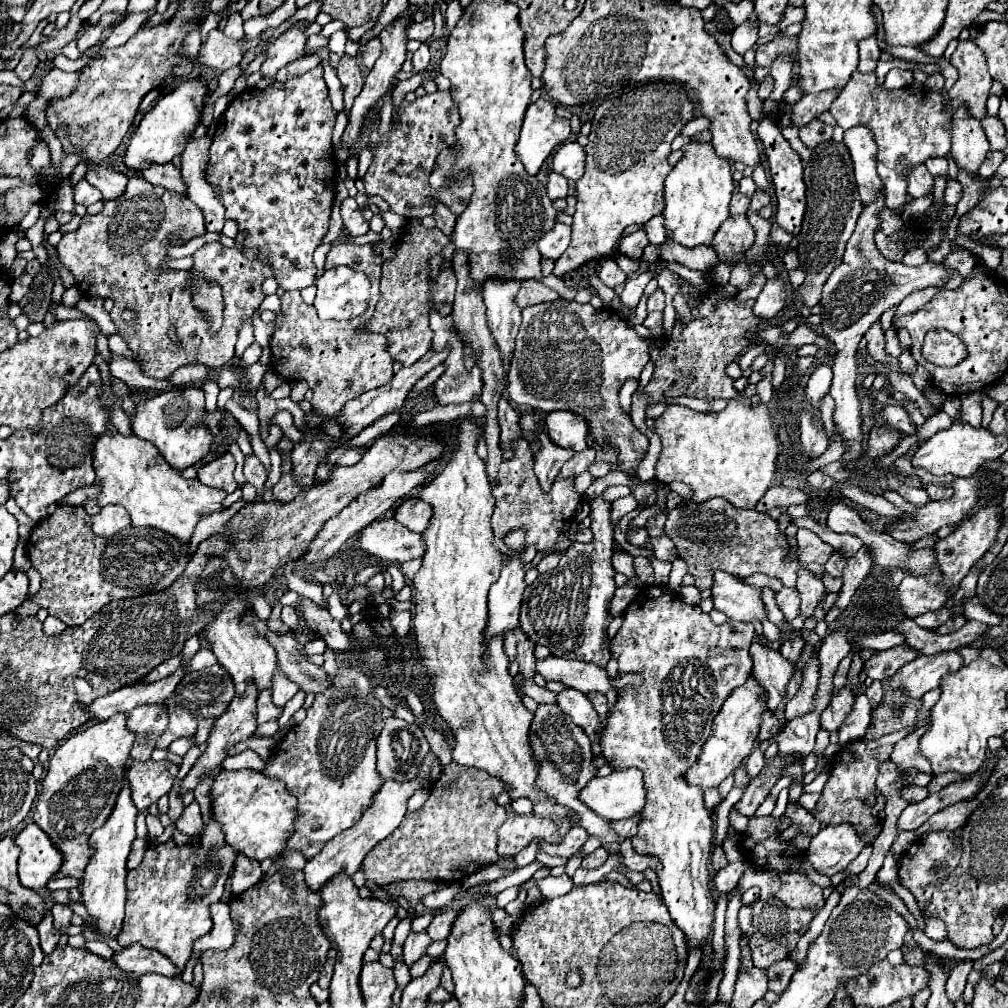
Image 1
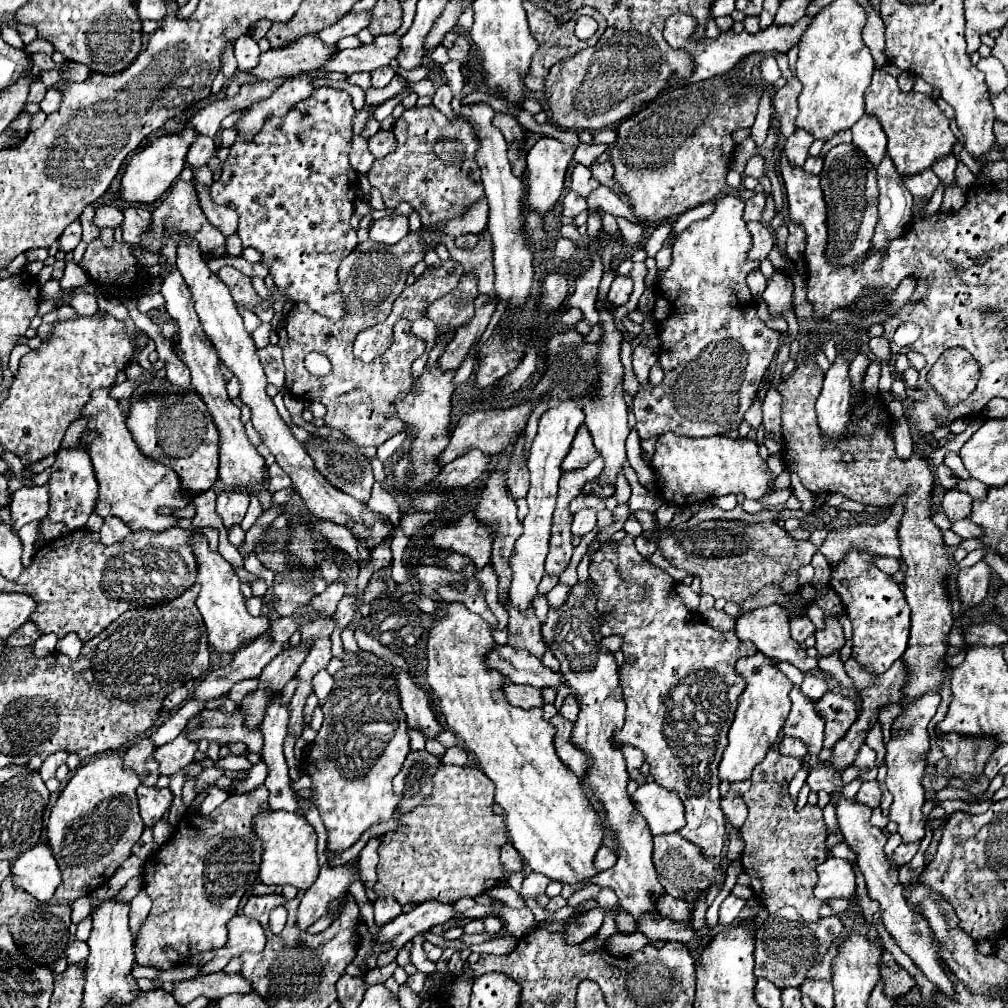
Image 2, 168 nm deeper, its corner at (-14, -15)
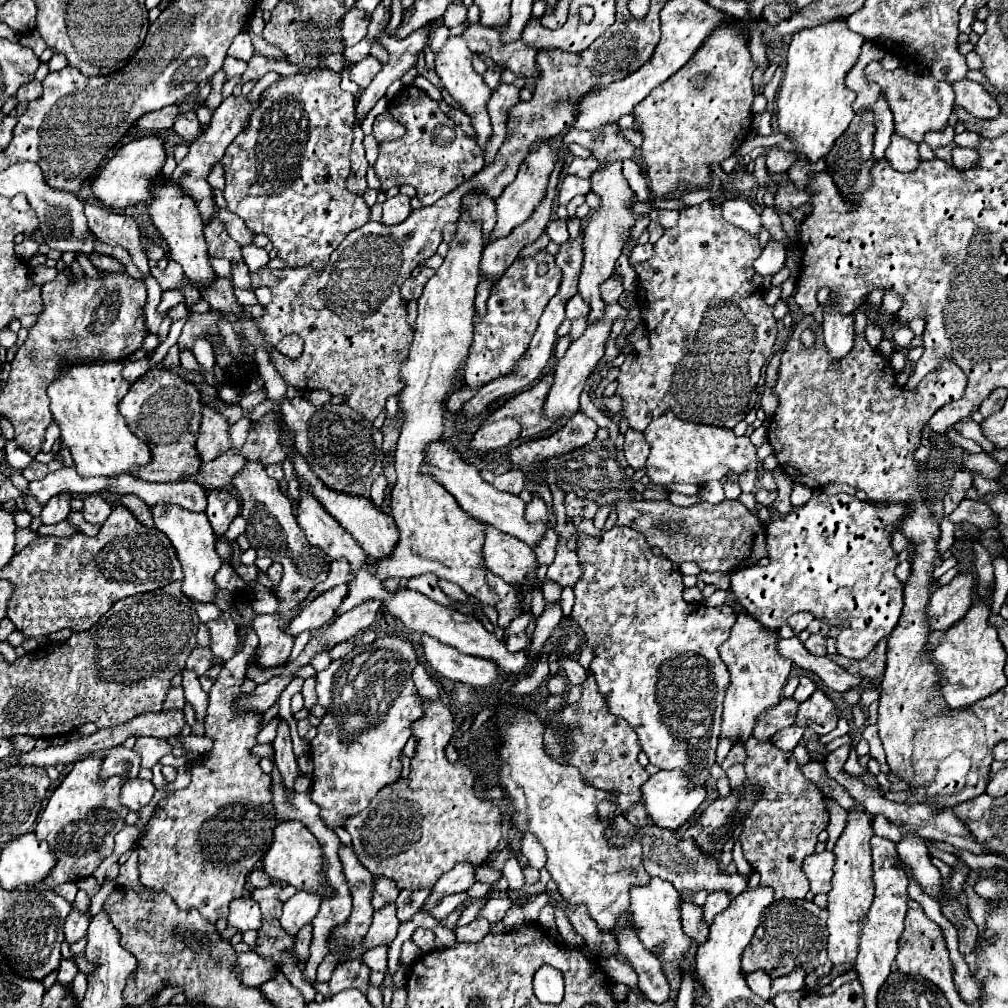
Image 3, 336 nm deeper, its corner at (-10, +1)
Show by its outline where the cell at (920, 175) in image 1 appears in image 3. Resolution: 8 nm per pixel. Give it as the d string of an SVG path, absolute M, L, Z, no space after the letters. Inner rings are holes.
M893 134L891 144L887 148L887 162L899 172L913 172L921 162L917 144L911 144L909 140L903 140Z

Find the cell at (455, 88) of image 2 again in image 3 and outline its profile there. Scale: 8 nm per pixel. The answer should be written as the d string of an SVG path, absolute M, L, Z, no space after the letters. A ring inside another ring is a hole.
M442 25L432 31L430 36L430 48L434 53L437 53L449 36L449 28Z

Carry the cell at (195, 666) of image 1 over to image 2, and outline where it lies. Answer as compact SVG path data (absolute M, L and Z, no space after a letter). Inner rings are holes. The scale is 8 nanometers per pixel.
M245 679L233 685L228 693L228 696L237 704L239 707L247 694L254 691L258 686L258 680Z

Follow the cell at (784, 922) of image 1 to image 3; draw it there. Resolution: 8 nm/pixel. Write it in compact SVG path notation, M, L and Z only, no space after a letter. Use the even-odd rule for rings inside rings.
M773 900L761 914L761 924L743 952L743 972L765 970L771 978L785 976L791 968L807 968L805 986L815 986L819 976L831 972L827 958L827 910L809 900Z

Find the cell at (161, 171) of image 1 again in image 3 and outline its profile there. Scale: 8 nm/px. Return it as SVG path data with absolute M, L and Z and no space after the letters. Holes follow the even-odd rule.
M217 208L217 216L219 216L219 220L225 224L229 236L239 242L239 246L253 242L253 234L247 232L245 222L239 220L239 216L233 214L229 208Z

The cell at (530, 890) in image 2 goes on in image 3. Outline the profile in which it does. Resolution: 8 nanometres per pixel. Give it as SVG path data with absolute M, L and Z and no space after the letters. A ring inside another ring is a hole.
M523 836L521 842L521 854L527 858L527 864L531 868L541 870L545 866L545 856L543 856L543 846L535 840L535 836Z

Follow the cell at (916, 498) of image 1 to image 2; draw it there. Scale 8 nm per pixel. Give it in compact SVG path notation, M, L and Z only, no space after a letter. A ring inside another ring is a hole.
M959 520L953 524L951 528L955 534L959 534L961 538L977 538L983 534L983 528L979 528L977 524L973 524L971 520Z

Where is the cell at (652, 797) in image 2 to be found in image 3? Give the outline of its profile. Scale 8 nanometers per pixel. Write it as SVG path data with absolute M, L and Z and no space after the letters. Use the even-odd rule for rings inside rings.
M661 770L649 776L641 786L641 794L645 812L653 824L673 830L685 824L707 796L703 788L687 790L687 776L675 770Z

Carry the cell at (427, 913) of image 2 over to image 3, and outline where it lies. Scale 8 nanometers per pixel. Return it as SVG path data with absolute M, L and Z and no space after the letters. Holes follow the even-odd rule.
M457 864L453 870L445 872L433 886L433 890L429 892L421 912L429 912L431 908L435 908L445 896L457 894L457 892L465 892L473 886L475 882L475 868L471 868L469 864Z

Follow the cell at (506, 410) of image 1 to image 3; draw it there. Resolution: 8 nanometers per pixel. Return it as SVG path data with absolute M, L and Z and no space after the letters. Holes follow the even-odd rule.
M511 468L503 476L495 476L493 472L488 470L482 470L480 474L491 486L495 486L497 490L509 492L509 494L519 494L525 488L525 472L521 468Z

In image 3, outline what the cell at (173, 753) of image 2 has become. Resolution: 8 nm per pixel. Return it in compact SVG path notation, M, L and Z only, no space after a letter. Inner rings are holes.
M139 736L135 742L135 750L141 754L141 766L153 768L163 756L171 754L173 746L165 738L151 738L151 736Z

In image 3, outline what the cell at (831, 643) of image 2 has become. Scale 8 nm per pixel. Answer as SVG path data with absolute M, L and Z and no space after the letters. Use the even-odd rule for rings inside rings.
M813 634L809 636L809 640L805 640L805 648L813 654L813 656L825 656L827 648L825 648L827 638L823 634Z

